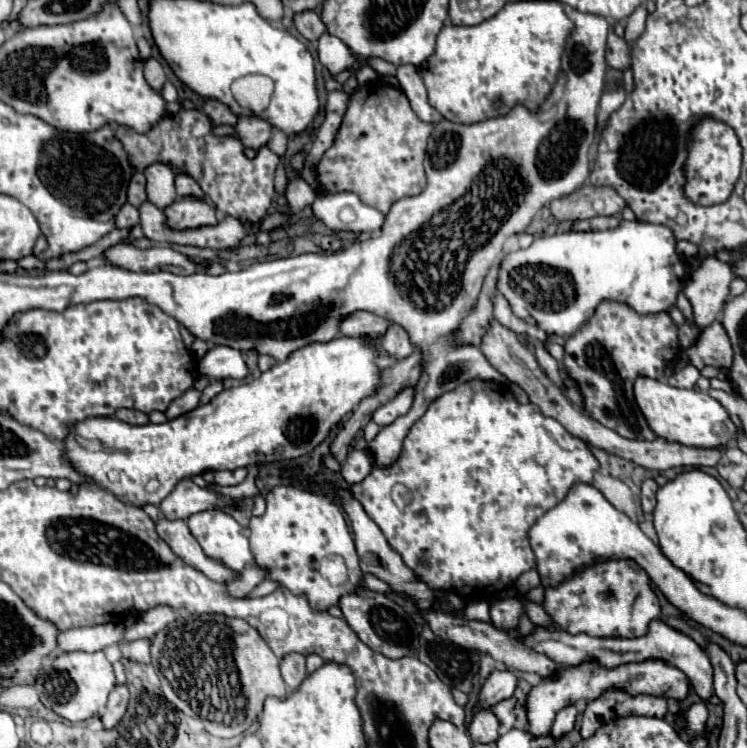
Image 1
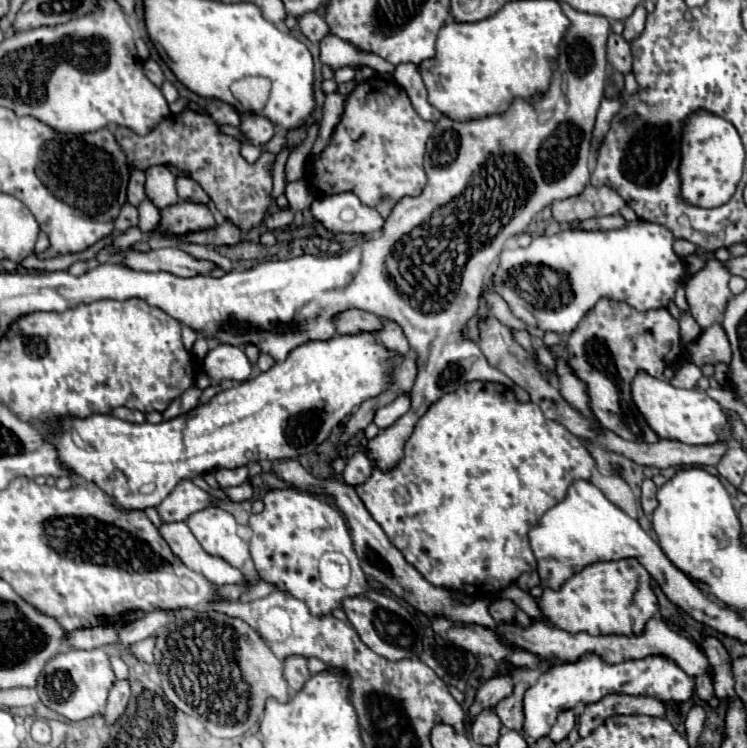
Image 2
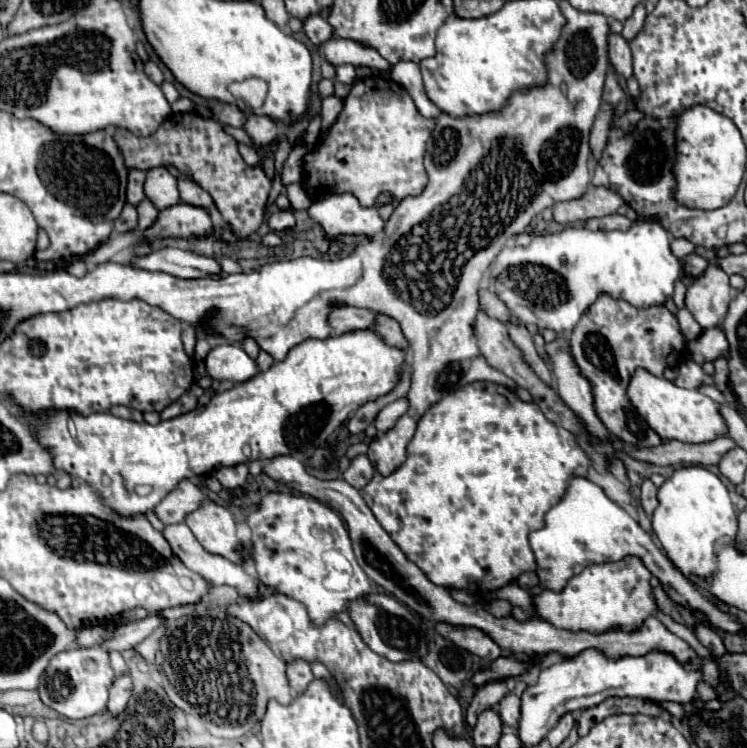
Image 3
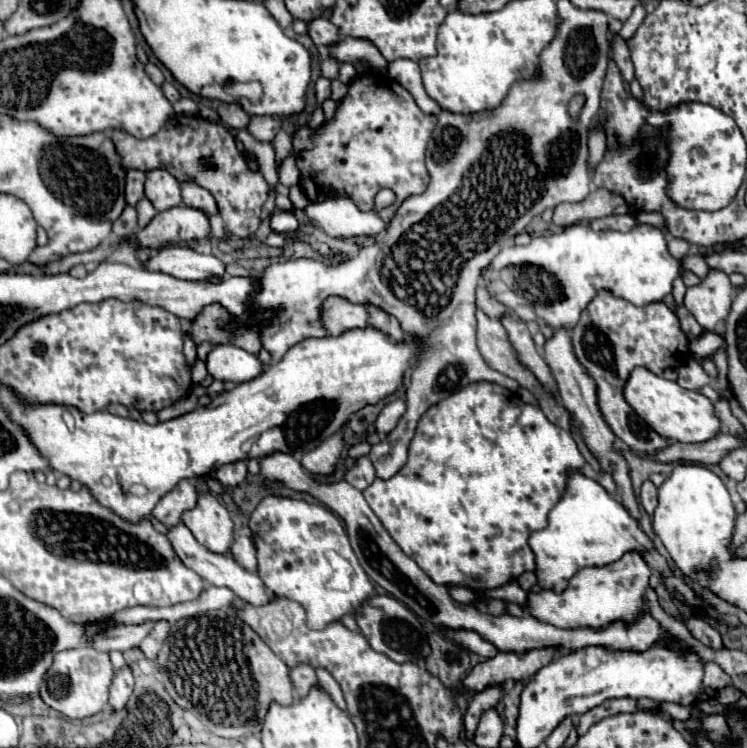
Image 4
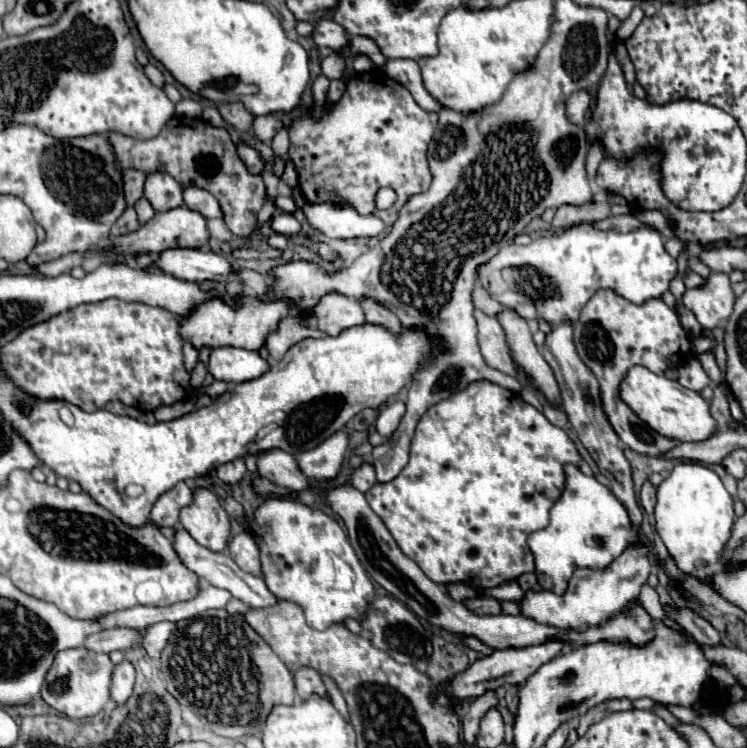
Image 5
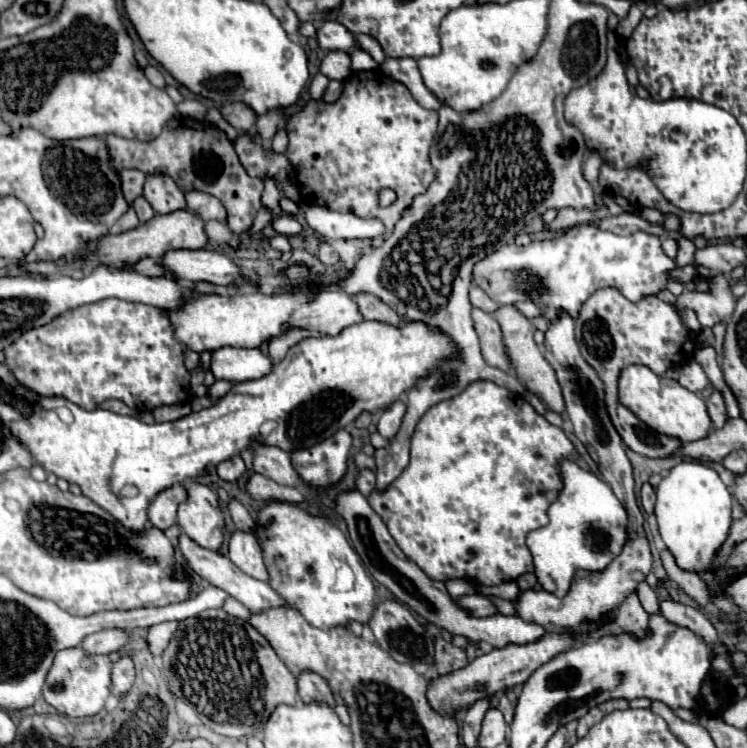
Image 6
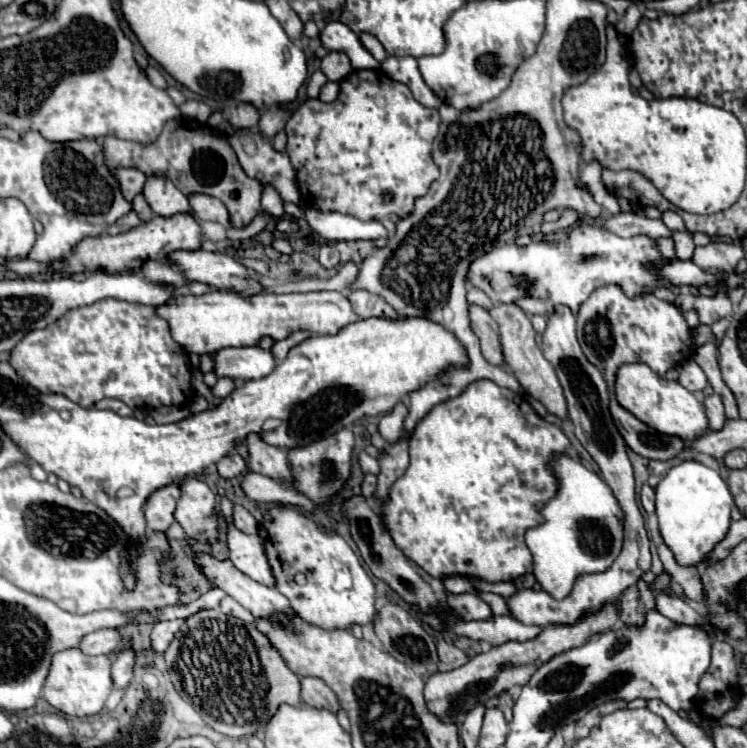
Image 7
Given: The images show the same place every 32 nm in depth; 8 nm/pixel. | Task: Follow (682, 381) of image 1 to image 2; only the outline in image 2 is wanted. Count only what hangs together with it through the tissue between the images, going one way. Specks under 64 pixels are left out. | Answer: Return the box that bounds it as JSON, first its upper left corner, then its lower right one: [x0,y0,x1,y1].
[670,362,702,388]

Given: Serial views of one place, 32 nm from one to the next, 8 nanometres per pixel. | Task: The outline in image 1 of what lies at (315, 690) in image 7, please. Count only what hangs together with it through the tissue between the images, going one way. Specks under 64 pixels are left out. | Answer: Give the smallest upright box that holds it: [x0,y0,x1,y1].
[280,654,308,690]

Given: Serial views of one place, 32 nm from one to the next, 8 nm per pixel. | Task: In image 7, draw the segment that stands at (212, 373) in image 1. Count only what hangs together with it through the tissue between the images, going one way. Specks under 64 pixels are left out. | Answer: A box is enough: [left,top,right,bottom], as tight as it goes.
[214,346,276,380]

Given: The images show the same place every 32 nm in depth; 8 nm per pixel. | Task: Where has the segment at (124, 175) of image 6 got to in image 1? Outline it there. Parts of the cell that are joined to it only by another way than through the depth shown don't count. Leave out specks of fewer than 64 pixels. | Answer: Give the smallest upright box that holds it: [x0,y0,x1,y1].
[128,172,146,208]

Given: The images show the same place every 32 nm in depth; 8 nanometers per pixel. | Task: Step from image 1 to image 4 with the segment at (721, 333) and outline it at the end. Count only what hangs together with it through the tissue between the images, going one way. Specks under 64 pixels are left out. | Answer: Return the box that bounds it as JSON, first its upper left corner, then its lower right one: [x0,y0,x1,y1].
[690,330,726,362]

